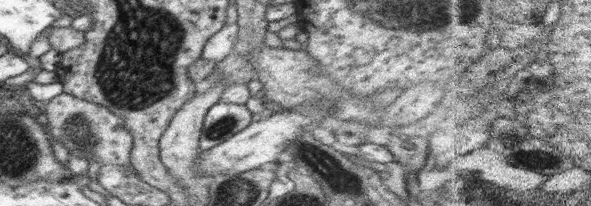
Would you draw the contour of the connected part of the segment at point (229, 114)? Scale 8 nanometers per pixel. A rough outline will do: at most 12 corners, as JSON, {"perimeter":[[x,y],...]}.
{"perimeter":[[218,101],[204,117],[200,151],[252,122],[247,106]]}

